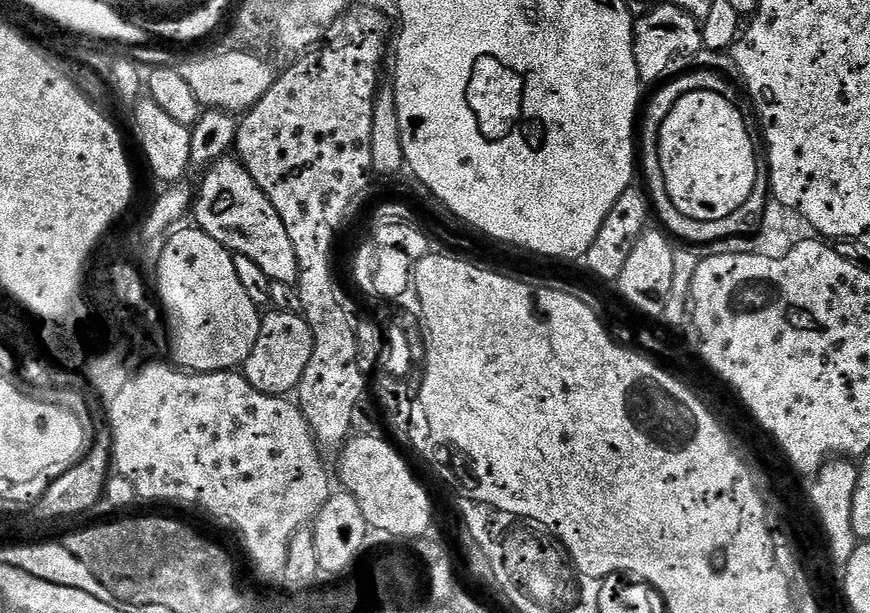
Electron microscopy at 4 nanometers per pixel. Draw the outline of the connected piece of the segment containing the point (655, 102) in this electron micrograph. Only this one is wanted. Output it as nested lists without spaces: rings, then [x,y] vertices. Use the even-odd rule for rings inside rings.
[[[711,70],[695,71],[696,72],[685,71],[683,74],[661,83],[659,87],[653,91],[657,92],[654,93],[649,100],[647,97],[646,107],[642,112],[642,123],[638,128],[638,164],[642,172],[644,168],[645,182],[643,181],[643,183],[646,185],[651,207],[654,209],[655,215],[656,212],[660,215],[661,222],[665,224],[663,227],[667,229],[677,241],[680,239],[680,242],[688,246],[712,244],[715,240],[722,239],[723,236],[731,236],[732,238],[743,237],[744,235],[740,231],[740,228],[748,228],[748,208],[744,208],[744,212],[734,210],[736,216],[730,214],[726,218],[722,218],[724,224],[716,224],[714,222],[702,222],[694,218],[686,218],[686,214],[682,214],[682,210],[678,210],[678,206],[674,206],[674,202],[670,202],[670,194],[666,190],[666,178],[662,178],[662,162],[658,154],[658,142],[660,141],[660,127],[662,126],[662,122],[666,122],[666,114],[670,114],[670,110],[674,110],[674,102],[678,102],[678,98],[682,98],[688,92],[721,92],[727,100],[732,101],[732,105],[742,114],[752,141],[760,142],[763,141],[764,138],[764,130],[760,127],[760,118],[756,115],[756,109],[751,99],[749,99],[747,95],[742,94],[739,87],[736,89],[736,84],[733,83],[731,79],[725,78],[723,75]]]

